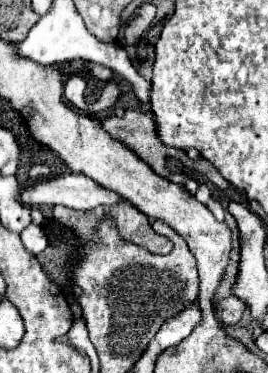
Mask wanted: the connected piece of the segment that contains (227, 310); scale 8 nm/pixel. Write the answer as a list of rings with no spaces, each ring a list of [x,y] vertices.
[[[228,296],[220,302],[214,302],[214,310],[222,326],[234,326],[242,318],[246,306],[236,296]]]

